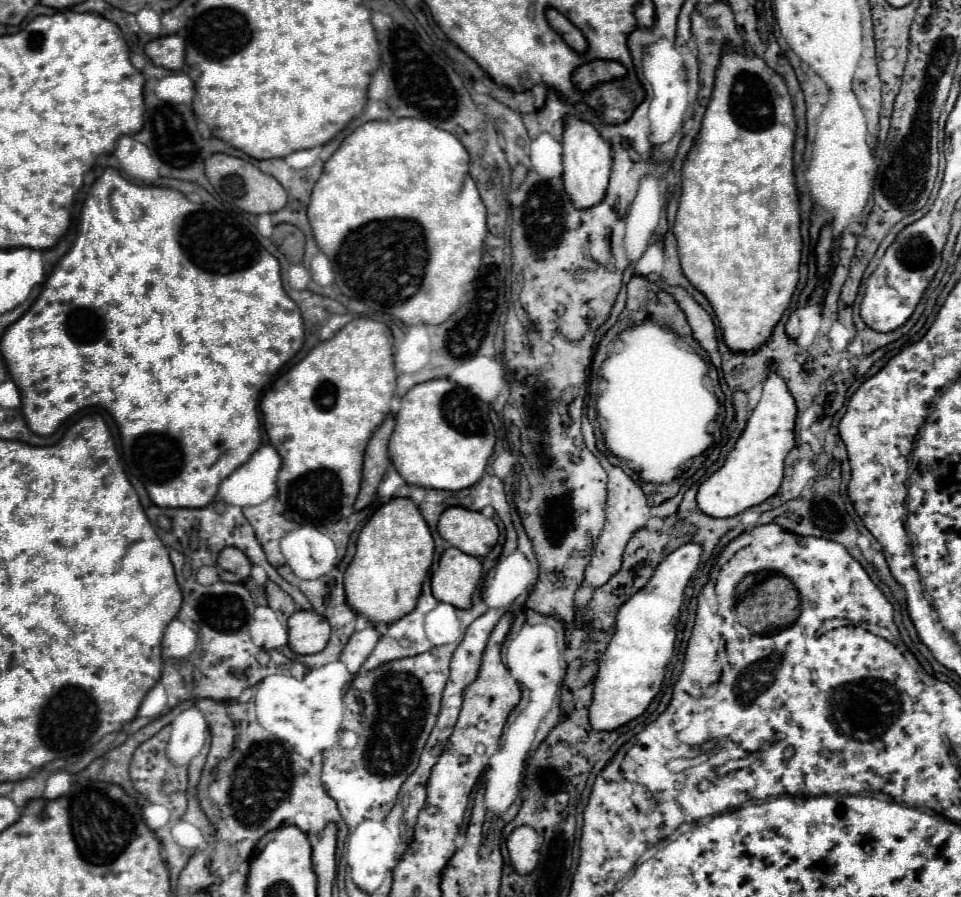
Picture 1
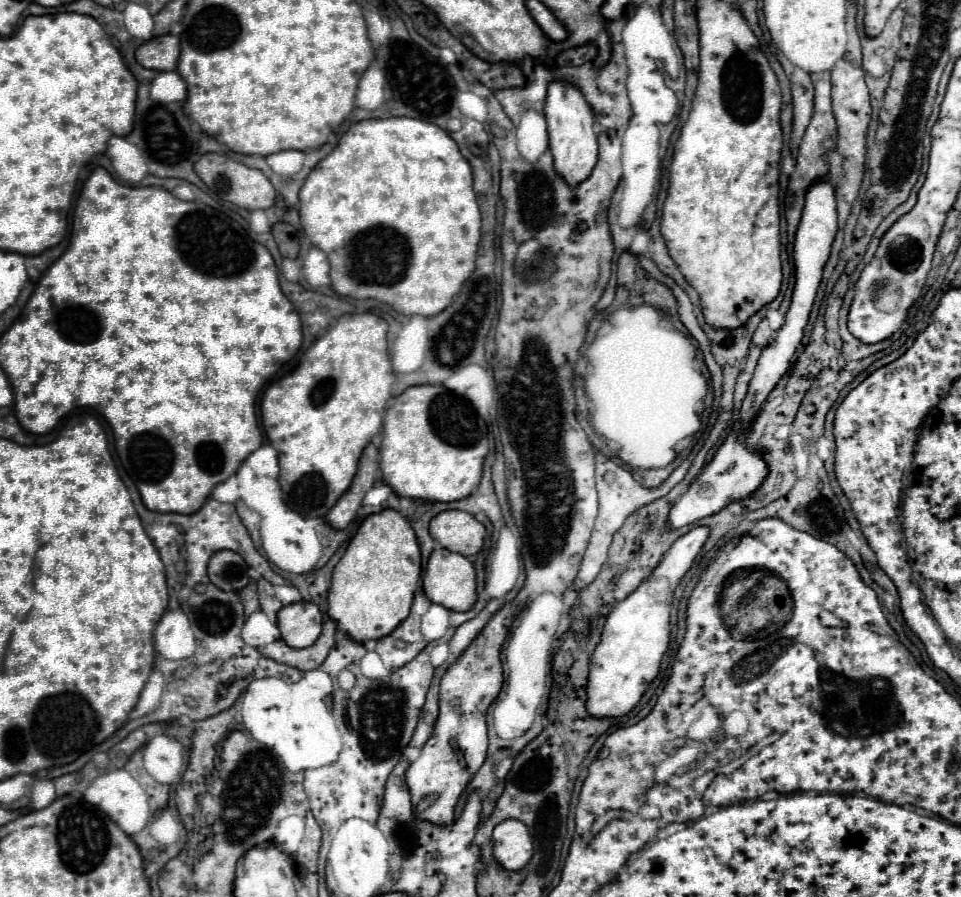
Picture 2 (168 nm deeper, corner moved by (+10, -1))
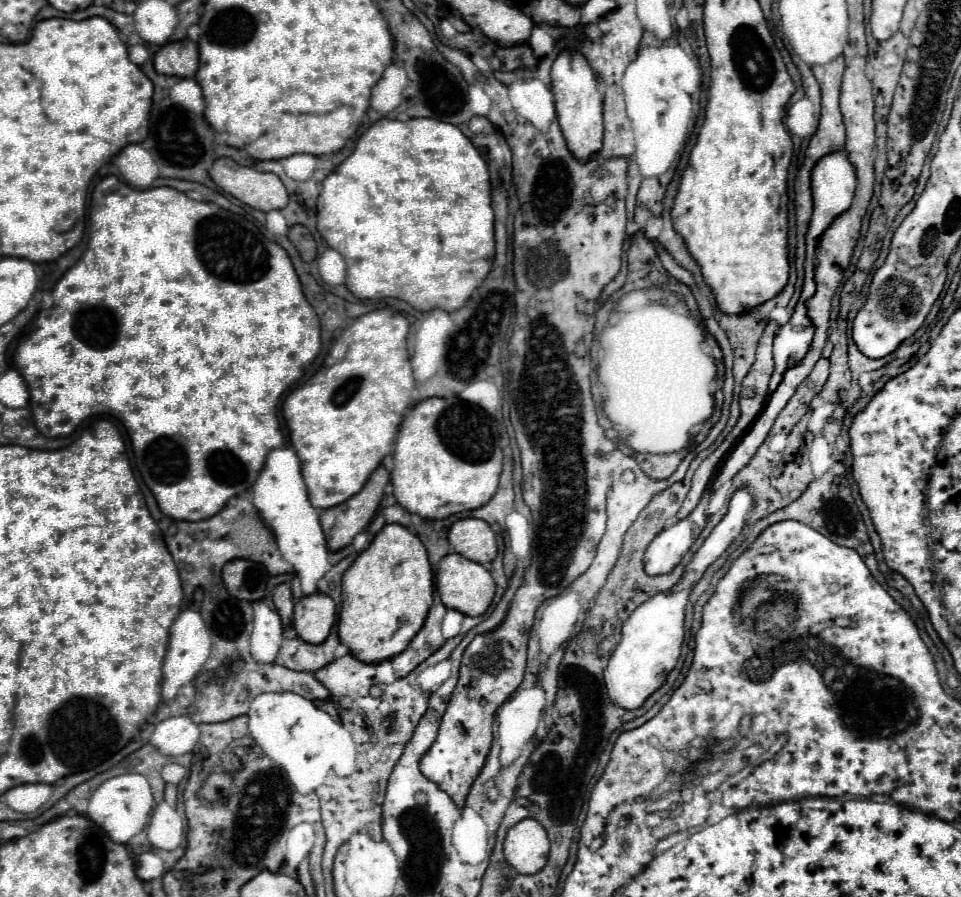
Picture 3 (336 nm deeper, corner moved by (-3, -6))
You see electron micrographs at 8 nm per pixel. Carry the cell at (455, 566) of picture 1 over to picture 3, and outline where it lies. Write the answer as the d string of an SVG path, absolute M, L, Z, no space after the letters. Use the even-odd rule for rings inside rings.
M448 554L442 558L440 568L436 572L436 588L446 608L454 608L466 616L482 616L492 604L496 586L490 572L482 564L472 562L462 554Z

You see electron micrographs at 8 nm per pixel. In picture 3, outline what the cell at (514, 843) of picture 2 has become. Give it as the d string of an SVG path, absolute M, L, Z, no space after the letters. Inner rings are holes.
M532 818L512 826L504 840L504 858L520 874L536 874L548 860L546 830Z

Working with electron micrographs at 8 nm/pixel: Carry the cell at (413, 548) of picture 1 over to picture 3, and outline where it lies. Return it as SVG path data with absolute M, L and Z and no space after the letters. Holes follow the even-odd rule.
M386 524L342 576L340 642L368 664L400 654L422 628L432 592L432 568L420 538L402 524Z

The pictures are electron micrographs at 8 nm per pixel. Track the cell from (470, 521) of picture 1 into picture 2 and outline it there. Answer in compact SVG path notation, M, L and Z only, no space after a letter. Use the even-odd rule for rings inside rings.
M443 511L431 519L431 537L441 547L461 553L465 557L477 555L483 547L485 527L465 511Z

